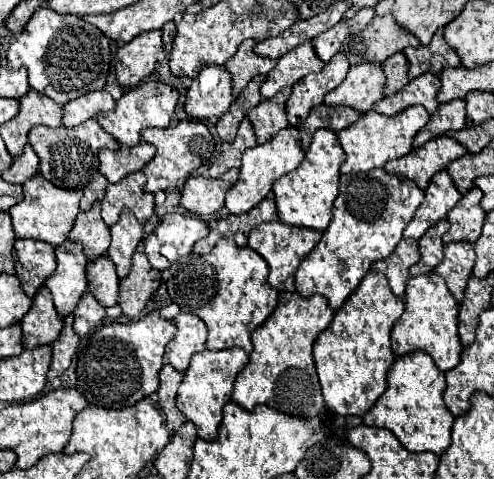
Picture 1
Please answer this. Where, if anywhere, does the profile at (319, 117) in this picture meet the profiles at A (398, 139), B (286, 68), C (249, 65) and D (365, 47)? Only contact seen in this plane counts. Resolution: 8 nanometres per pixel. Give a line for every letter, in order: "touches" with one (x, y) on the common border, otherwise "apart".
A: touches (351, 124)
B: apart
C: apart
D: apart

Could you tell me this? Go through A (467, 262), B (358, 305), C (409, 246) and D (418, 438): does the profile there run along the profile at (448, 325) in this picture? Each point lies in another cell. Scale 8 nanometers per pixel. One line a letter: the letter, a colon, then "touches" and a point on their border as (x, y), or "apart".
A: touches (446, 286)
B: touches (392, 328)
C: touches (405, 286)
D: touches (428, 354)

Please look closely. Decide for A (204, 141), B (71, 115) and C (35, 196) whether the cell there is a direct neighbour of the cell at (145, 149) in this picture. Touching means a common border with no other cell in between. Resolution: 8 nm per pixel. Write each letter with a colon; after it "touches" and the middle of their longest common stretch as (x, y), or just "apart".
A: touches (154, 153)
B: apart
C: apart

